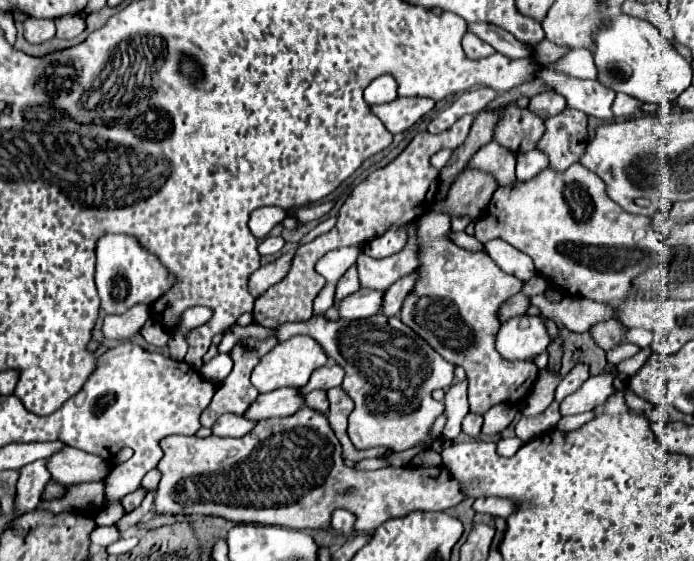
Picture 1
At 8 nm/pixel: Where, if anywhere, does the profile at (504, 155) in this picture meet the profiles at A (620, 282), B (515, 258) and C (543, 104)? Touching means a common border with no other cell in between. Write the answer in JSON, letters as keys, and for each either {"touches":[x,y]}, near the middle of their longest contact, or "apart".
{"A":{"touches":[508,186]},"B":"apart","C":"apart"}

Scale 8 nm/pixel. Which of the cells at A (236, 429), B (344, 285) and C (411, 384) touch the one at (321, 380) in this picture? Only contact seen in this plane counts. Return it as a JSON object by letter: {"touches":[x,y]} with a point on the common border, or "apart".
{"A":"apart","B":"apart","C":{"touches":[342,368]}}

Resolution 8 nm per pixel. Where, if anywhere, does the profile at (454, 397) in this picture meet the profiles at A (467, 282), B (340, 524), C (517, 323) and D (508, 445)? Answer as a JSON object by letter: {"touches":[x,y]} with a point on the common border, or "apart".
{"A":{"touches":[467,395]},"B":"apart","C":"apart","D":"apart"}

